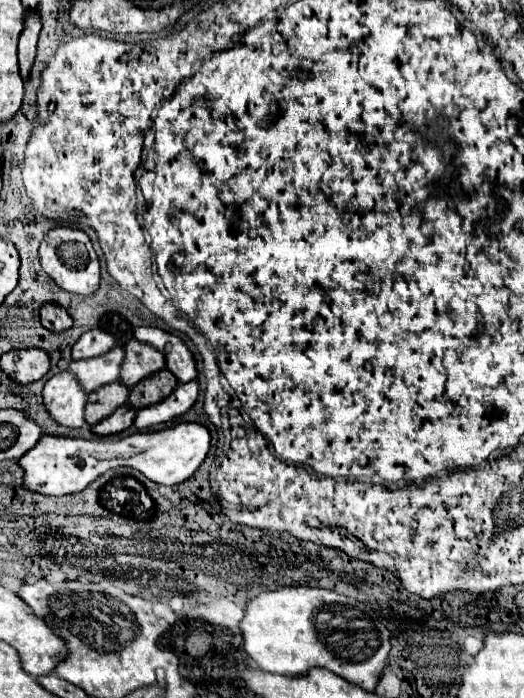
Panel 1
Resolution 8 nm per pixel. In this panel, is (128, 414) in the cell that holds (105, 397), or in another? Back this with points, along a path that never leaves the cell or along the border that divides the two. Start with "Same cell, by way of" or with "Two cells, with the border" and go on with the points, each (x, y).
Two cells, with the border (91, 427), (105, 420), (120, 406), (127, 403)

